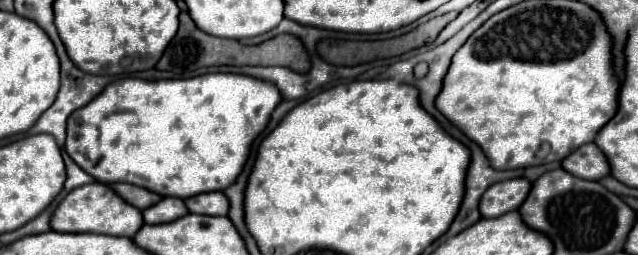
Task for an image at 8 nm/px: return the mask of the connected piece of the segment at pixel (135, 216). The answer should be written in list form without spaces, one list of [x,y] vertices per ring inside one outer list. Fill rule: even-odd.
[[[92,182],[72,190],[56,208],[52,216],[52,230],[56,232],[96,232],[96,234],[110,234],[110,236],[128,236],[132,238],[144,224],[142,212],[130,206],[124,198],[118,198],[108,184]],[[94,190],[94,196],[92,192]]]

